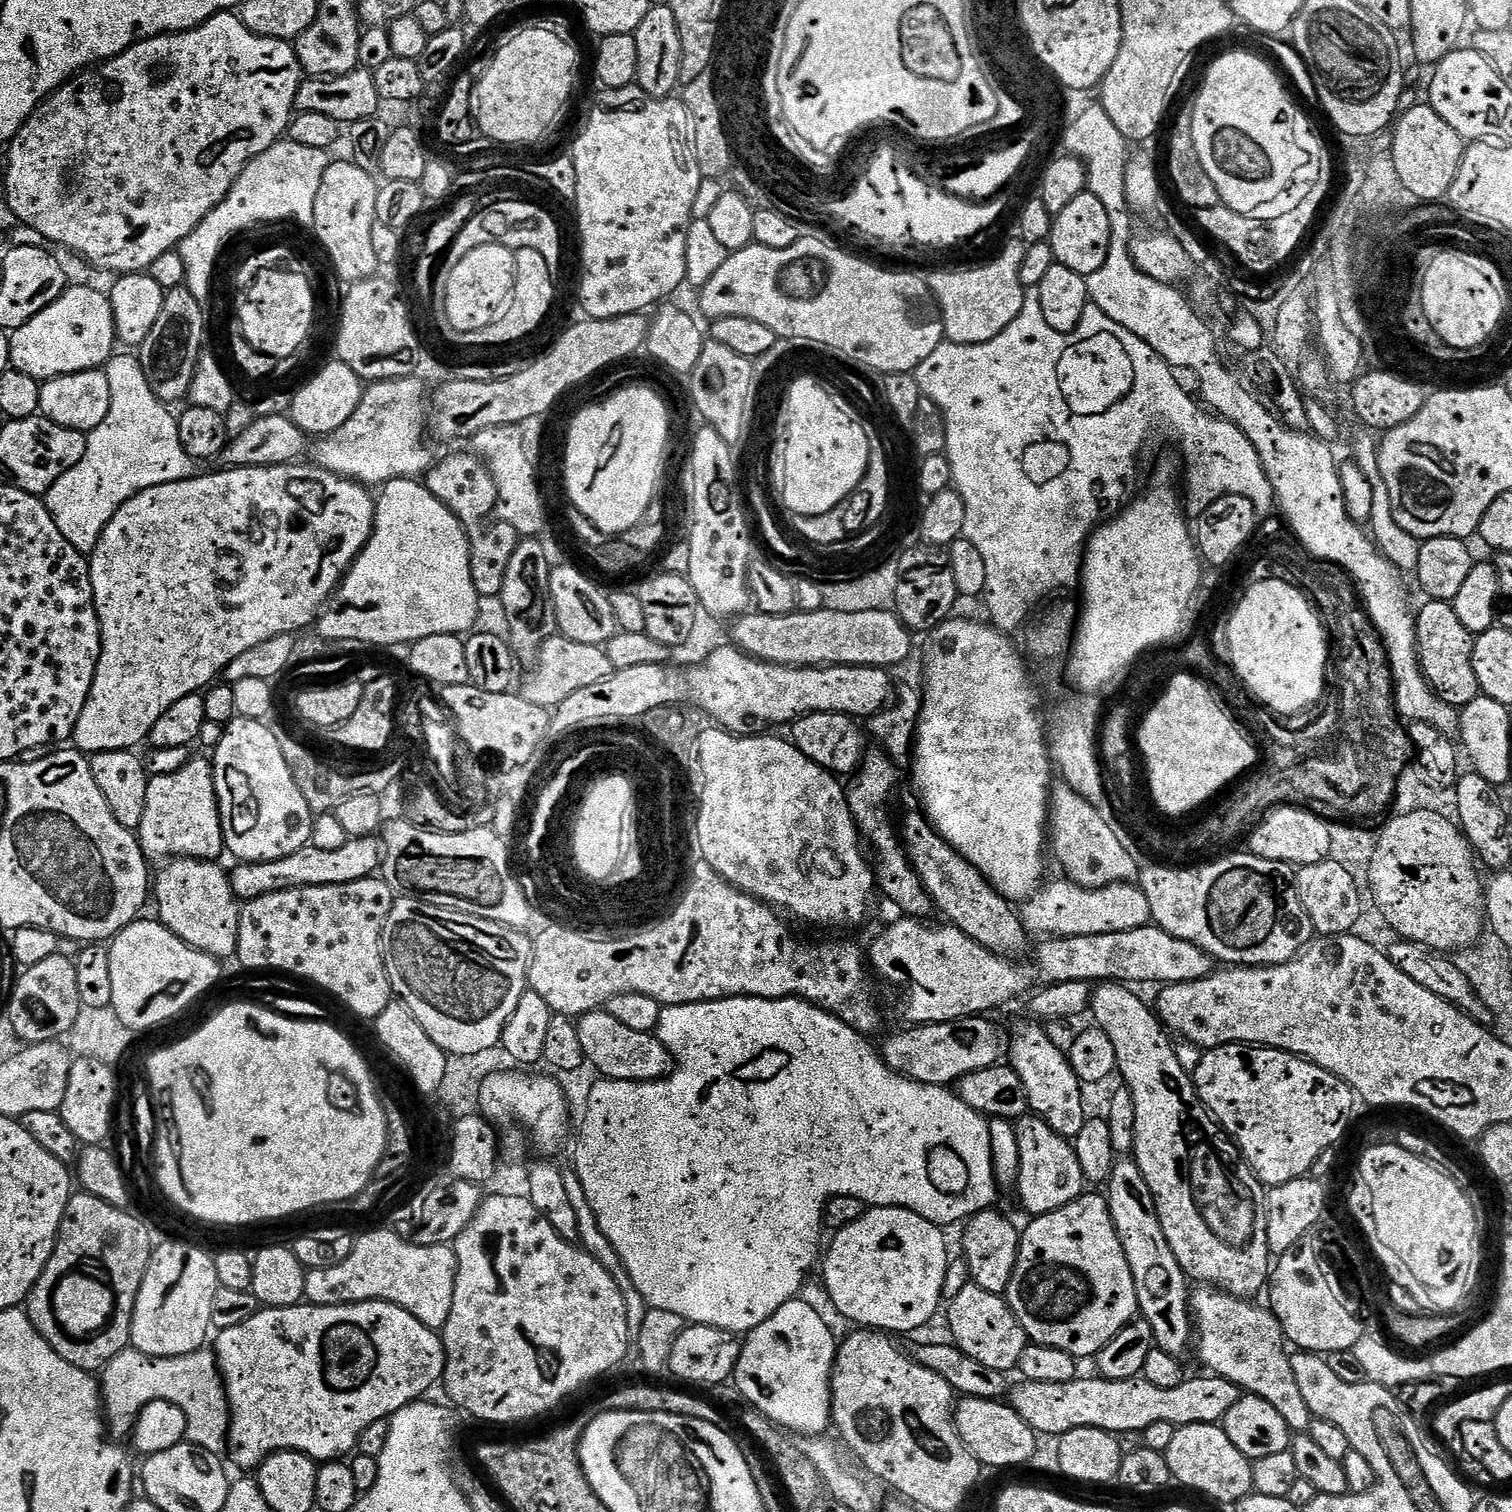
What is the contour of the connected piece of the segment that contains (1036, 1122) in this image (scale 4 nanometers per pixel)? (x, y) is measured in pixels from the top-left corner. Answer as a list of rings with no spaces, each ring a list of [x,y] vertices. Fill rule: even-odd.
[[[1025,1114],[1014,1124],[1019,1172],[1014,1177],[1014,1184],[1020,1191],[1020,1204],[1029,1213],[1029,1217],[1044,1216],[1048,1212],[1066,1206],[1081,1195],[1082,1177],[1076,1165],[1076,1153],[1073,1145],[1063,1136],[1057,1135],[1044,1124],[1044,1121]]]

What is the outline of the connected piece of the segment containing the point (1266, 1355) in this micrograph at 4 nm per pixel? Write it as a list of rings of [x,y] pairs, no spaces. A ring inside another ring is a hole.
[[[1200,1286],[1190,1296],[1190,1317],[1194,1329],[1194,1348],[1196,1344],[1196,1356],[1209,1369],[1215,1377],[1220,1377],[1236,1385],[1241,1391],[1249,1395],[1258,1396],[1269,1402],[1270,1406],[1277,1410],[1283,1420],[1289,1424],[1295,1422],[1305,1423],[1307,1413],[1304,1411],[1304,1403],[1301,1394],[1294,1382],[1292,1363],[1289,1353],[1284,1353],[1286,1341],[1280,1330],[1280,1323],[1272,1315],[1267,1307],[1259,1308],[1248,1298],[1230,1296],[1217,1289]]]

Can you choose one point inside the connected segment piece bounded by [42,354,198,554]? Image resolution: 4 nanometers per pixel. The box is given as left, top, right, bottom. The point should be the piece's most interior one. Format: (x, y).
(136, 446)

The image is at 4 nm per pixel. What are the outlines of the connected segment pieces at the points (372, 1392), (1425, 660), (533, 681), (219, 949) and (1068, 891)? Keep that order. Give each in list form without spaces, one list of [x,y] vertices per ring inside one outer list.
[[[367,1300],[361,1304],[310,1304],[301,1302],[289,1308],[261,1307],[244,1322],[229,1329],[215,1333],[216,1348],[214,1355],[219,1379],[224,1387],[224,1395],[228,1401],[230,1423],[226,1443],[226,1456],[229,1456],[240,1468],[259,1469],[262,1461],[275,1452],[300,1452],[317,1462],[332,1462],[344,1458],[348,1451],[357,1447],[360,1436],[366,1429],[387,1421],[398,1410],[408,1404],[415,1404],[425,1395],[431,1384],[441,1379],[444,1369],[444,1349],[442,1340],[433,1329],[427,1328],[415,1320],[410,1313],[381,1300]]]
[[[1428,600],[1415,613],[1416,619],[1416,658],[1420,671],[1428,687],[1449,709],[1459,710],[1474,702],[1481,695],[1478,682],[1472,669],[1473,633],[1464,629],[1458,622],[1451,603],[1442,600]]]
[[[559,634],[549,635],[541,642],[532,661],[532,669],[529,670],[524,685],[518,689],[519,695],[526,702],[549,710],[559,708],[562,702],[566,702],[566,698],[570,698],[570,694],[575,694],[593,682],[602,682],[602,678],[613,671],[601,645],[583,645],[581,642],[568,641]]]
[[[173,859],[165,863],[160,873],[154,876],[154,900],[156,896],[156,912],[161,924],[177,936],[183,944],[203,952],[206,956],[217,958],[231,957],[236,951],[236,928],[239,926],[238,904],[232,894],[230,878],[220,869],[221,865],[206,860]]]
[[[1067,878],[1053,884],[1045,883],[1023,901],[1018,915],[1029,933],[1045,932],[1048,938],[1092,934],[1111,931],[1130,931],[1149,923],[1148,903],[1139,887],[1131,883],[1112,884],[1108,888],[1079,888]]]

